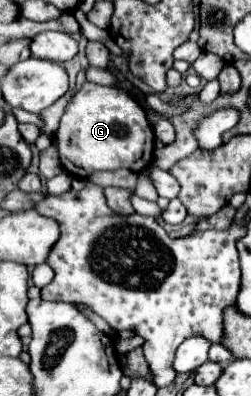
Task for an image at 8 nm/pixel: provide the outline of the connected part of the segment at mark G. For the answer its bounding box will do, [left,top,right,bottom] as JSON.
[54,81,154,179]

